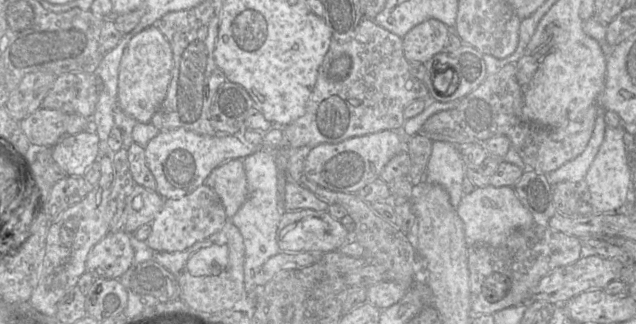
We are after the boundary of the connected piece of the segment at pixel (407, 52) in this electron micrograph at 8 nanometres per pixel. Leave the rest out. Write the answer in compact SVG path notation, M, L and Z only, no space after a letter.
M437 19L419 23L402 37L405 58L425 63L445 49L449 32L450 28Z

